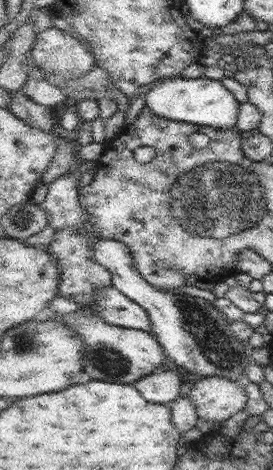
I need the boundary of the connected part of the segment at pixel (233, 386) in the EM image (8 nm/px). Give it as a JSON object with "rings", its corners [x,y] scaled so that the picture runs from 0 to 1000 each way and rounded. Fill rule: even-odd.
{"rings":[[[722,802],[722,813],[714,813],[711,821],[692,845],[714,851],[733,879],[729,887],[799,904],[894,870],[908,860],[908,849],[916,849],[883,811],[846,811],[828,802]]]}

